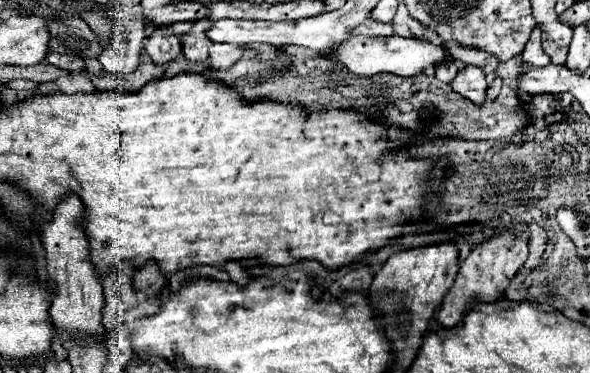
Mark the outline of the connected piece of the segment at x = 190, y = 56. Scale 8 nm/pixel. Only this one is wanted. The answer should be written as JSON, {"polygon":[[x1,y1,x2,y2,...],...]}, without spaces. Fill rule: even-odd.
{"polygon":[[198,20,194,30,182,38,182,52,186,60,204,62,208,58,208,48,212,42,204,36,204,30,210,28,210,24,210,20]]}

